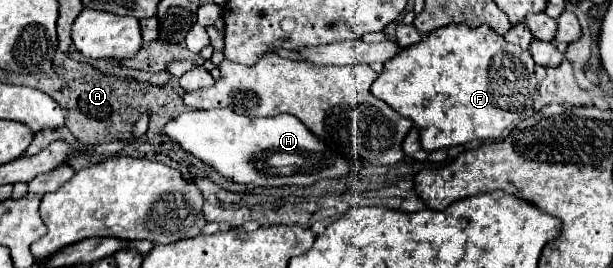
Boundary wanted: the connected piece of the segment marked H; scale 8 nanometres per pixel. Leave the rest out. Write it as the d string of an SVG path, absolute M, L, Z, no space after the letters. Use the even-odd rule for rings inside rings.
M231 109L185 111L171 119L161 133L233 183L259 187L311 185L317 179L341 177L361 167L359 163L349 163L333 155L333 151L329 151L321 139L315 139L315 135L293 115L243 117Z

